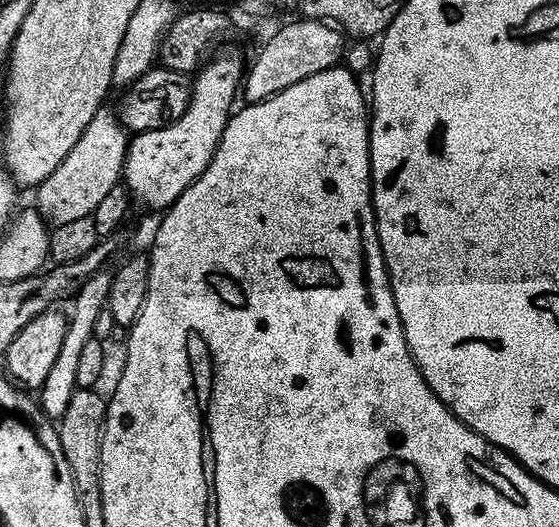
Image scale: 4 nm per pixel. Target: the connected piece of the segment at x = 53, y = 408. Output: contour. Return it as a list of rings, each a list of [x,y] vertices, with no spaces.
[[[103,270],[92,274],[84,282],[84,286],[80,286],[80,290],[73,296],[72,303],[69,305],[71,308],[68,308],[64,343],[60,345],[60,354],[56,354],[56,362],[52,366],[52,370],[48,370],[48,378],[44,378],[40,389],[42,414],[53,422],[61,421],[64,410],[68,410],[68,402],[72,398],[74,389],[78,387],[76,370],[78,368],[80,353],[82,347],[88,341],[95,339],[94,327],[96,326],[96,318],[100,318],[100,310],[106,308],[108,290],[111,286],[112,275],[109,271]]]

